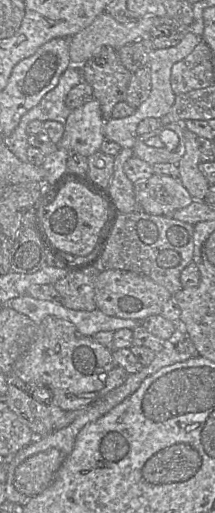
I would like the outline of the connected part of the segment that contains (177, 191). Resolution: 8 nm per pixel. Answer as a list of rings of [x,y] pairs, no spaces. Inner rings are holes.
[[[156,173],[148,179],[134,183],[134,193],[139,209],[152,215],[172,217],[175,211],[189,206],[194,200],[180,178]]]

